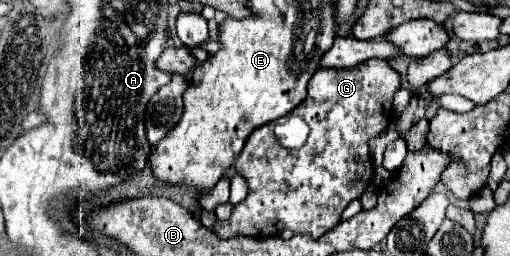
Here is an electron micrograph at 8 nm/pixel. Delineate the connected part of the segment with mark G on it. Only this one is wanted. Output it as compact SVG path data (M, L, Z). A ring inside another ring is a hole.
M373 58L353 68L319 68L309 82L307 100L293 110L293 114L303 118L311 128L307 142L301 148L289 150L277 142L273 134L275 124L265 124L265 128L257 128L257 132L249 136L245 148L237 156L237 164L233 164L235 172L247 180L249 194L241 204L233 206L231 218L225 222L217 220L213 224L213 230L221 238L231 238L237 234L269 238L277 236L283 230L291 230L295 234L307 234L313 240L319 240L327 230L335 228L341 222L341 214L347 204L359 198L373 180L375 166L369 152L369 140L389 126L389 120L393 116L393 94L399 88L401 78L387 60Z

